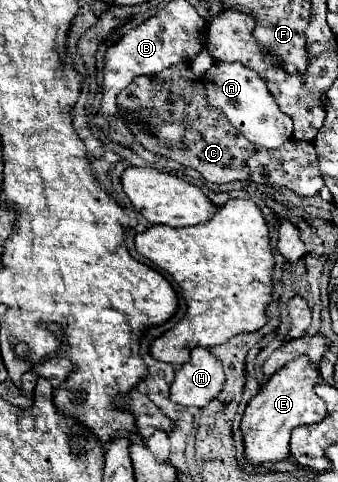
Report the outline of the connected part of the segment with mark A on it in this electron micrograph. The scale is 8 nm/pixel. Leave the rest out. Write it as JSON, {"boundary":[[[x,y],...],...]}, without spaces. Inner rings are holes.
{"boundary":[[[215,62],[209,70],[209,75],[206,76],[204,86],[206,86],[208,106],[222,110],[226,118],[232,118],[232,122],[244,122],[246,138],[260,142],[260,146],[270,148],[270,150],[284,146],[284,142],[292,138],[290,116],[286,116],[280,110],[280,106],[276,104],[274,96],[270,94],[266,82],[258,76],[258,72],[234,62]],[[258,80],[262,80],[262,88],[258,88]]]}

